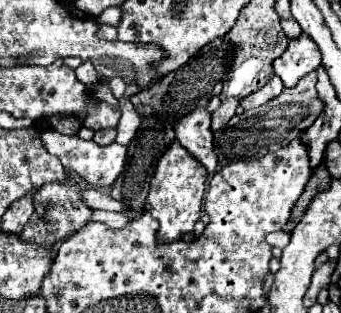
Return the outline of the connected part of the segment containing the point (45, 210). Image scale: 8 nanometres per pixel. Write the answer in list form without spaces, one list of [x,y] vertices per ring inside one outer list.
[[[49,183],[35,193],[33,201],[35,201],[35,211],[33,211],[29,223],[25,225],[25,229],[21,231],[23,241],[33,243],[33,245],[51,247],[51,249],[57,251],[61,241],[71,237],[71,233],[79,231],[91,217],[91,209],[81,201],[79,185],[75,185],[75,183],[73,183],[73,187],[63,187],[59,183]]]

